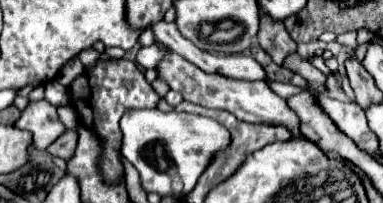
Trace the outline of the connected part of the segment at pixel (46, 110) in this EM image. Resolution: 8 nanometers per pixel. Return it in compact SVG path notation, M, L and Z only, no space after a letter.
M46 100L30 102L16 122L18 128L30 130L34 136L34 146L38 150L46 150L60 134L66 132L64 124L58 120L56 108Z

